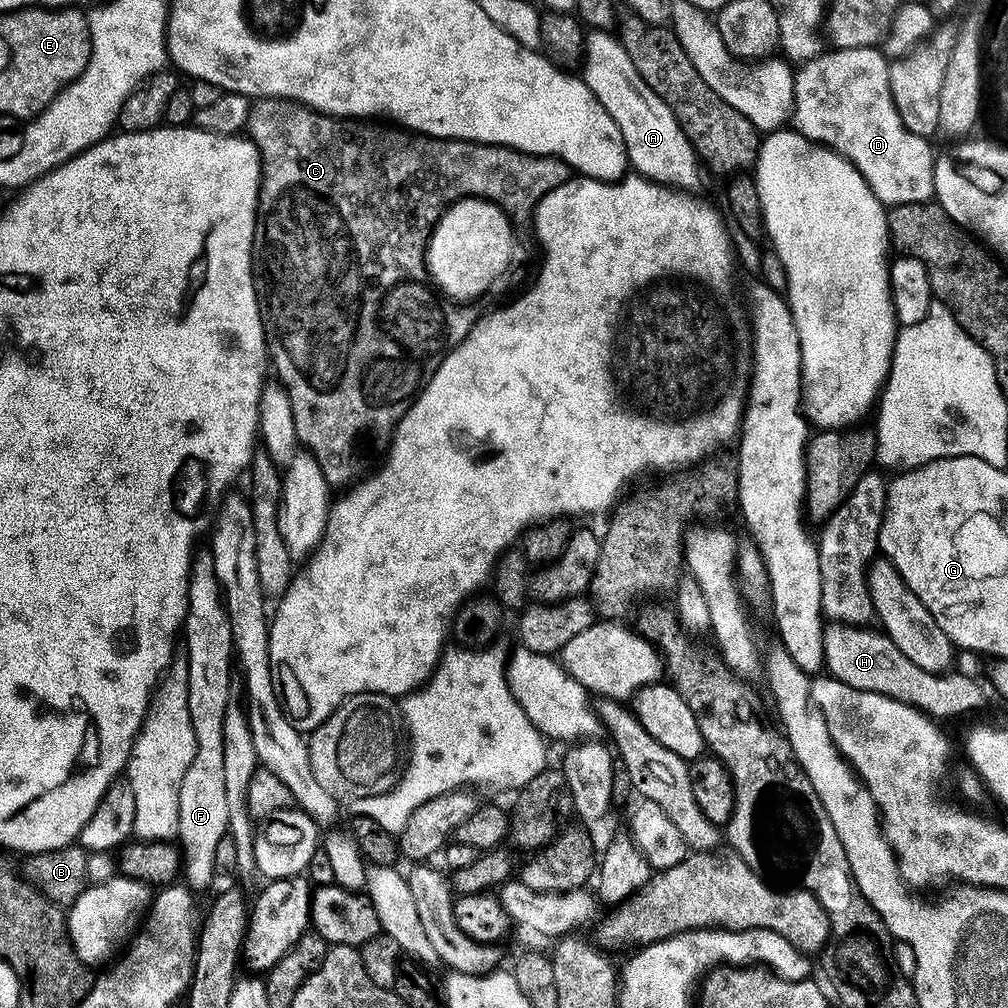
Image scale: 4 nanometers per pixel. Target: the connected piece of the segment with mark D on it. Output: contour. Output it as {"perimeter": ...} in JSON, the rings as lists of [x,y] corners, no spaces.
{"perimeter":[[[879,47],[837,48],[821,51],[812,60],[805,60],[795,69],[793,82],[793,108],[790,124],[807,140],[823,144],[833,152],[844,156],[866,178],[870,190],[880,199],[881,204],[923,204],[933,199],[932,166],[934,151],[927,139],[906,130],[894,100],[890,94],[890,60]]]}

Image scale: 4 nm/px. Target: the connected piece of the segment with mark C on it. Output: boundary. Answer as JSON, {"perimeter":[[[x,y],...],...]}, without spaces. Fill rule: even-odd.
{"perimeter":[[[260,98],[249,107],[246,136],[258,150],[262,165],[260,201],[256,204],[256,237],[252,243],[252,281],[256,287],[256,299],[261,303],[260,317],[264,323],[268,358],[271,367],[276,367],[275,379],[288,392],[297,441],[317,460],[328,485],[344,490],[369,475],[375,456],[383,457],[387,453],[400,419],[416,403],[420,389],[478,322],[478,315],[472,306],[449,302],[428,280],[421,282],[420,244],[427,244],[440,217],[460,199],[489,200],[507,214],[513,225],[519,226],[527,220],[529,223],[535,217],[542,198],[546,198],[550,190],[558,190],[558,186],[573,179],[574,172],[565,160],[554,156],[531,156],[529,152],[517,152],[504,144],[489,146],[471,138],[447,140],[444,136],[425,136],[423,132],[385,126],[380,122],[365,122],[360,118],[337,118],[283,98]],[[410,336],[420,336],[420,342],[404,342]]]}

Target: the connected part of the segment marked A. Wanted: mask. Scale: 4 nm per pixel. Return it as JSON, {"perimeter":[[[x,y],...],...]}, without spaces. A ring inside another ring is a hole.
{"perimeter":[[[592,30],[584,42],[582,79],[598,102],[614,118],[618,130],[622,130],[622,142],[626,146],[629,165],[639,175],[662,184],[665,188],[696,190],[700,184],[702,165],[692,143],[686,138],[680,123],[674,118],[670,106],[634,70],[630,54],[620,45],[611,31]],[[612,35],[612,36],[611,36]]]}

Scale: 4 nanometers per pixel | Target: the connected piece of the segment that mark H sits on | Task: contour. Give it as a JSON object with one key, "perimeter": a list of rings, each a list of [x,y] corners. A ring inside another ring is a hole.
{"perimeter":[[[832,622],[824,630],[824,668],[827,675],[832,676],[838,682],[846,682],[846,686],[854,686],[854,690],[863,692],[873,692],[894,698],[903,704],[909,704],[911,708],[916,708],[926,716],[932,717],[937,722],[945,722],[951,716],[964,716],[967,712],[972,712],[975,708],[980,708],[984,704],[984,692],[980,689],[980,684],[976,680],[971,680],[968,676],[963,676],[957,670],[943,672],[931,672],[922,670],[922,666],[914,666],[898,646],[883,631],[875,630],[868,626],[857,626],[854,624],[842,624]]]}

